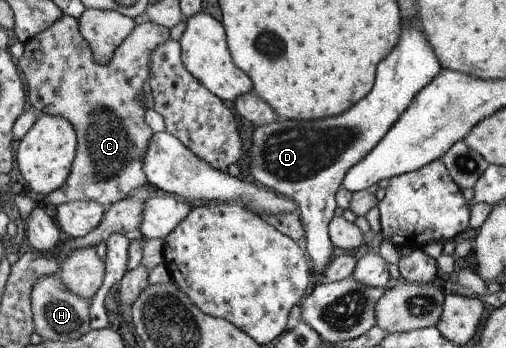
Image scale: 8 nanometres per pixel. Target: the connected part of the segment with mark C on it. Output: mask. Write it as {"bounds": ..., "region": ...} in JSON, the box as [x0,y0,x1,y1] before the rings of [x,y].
{"bounds":[18,16,169,208],"region":[[[60,16],[52,25],[50,25],[50,27],[47,27],[44,31],[38,33],[38,35],[31,37],[28,41],[23,43],[23,54],[18,59],[18,69],[22,71],[22,75],[24,75],[24,79],[26,79],[26,87],[28,87],[27,99],[31,103],[31,107],[42,111],[44,114],[57,115],[66,119],[66,121],[68,121],[68,123],[70,123],[70,125],[74,128],[77,139],[75,156],[73,157],[65,182],[62,183],[59,188],[53,189],[50,193],[47,193],[44,196],[45,201],[57,206],[58,204],[66,202],[88,200],[95,201],[104,208],[107,208],[114,202],[123,200],[127,197],[127,195],[130,195],[130,191],[134,191],[134,189],[138,189],[138,187],[142,187],[142,185],[146,183],[145,175],[141,168],[141,159],[143,158],[147,141],[150,139],[153,131],[145,124],[145,121],[143,120],[143,111],[145,108],[136,103],[136,97],[143,94],[141,89],[142,83],[144,83],[148,77],[149,55],[154,47],[169,39],[168,30],[169,29],[166,29],[165,27],[154,25],[148,21],[144,21],[143,23],[140,23],[140,25],[135,25],[126,36],[126,39],[124,39],[124,41],[122,41],[122,43],[120,43],[120,45],[118,45],[118,47],[114,50],[114,53],[111,55],[109,61],[102,65],[93,60],[91,52],[89,51],[89,46],[83,41],[80,32],[78,31],[77,21],[70,16]]]}

